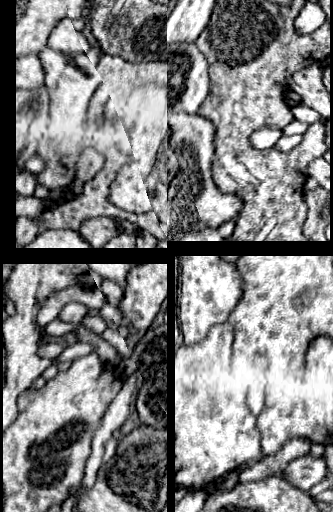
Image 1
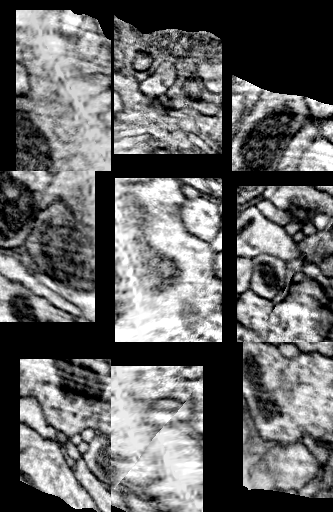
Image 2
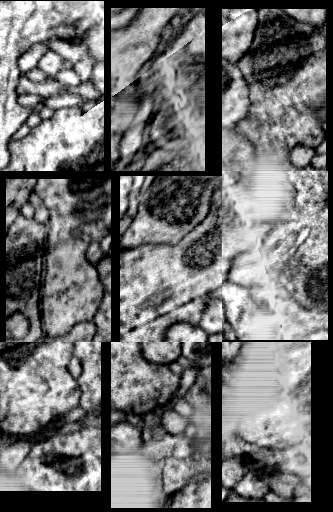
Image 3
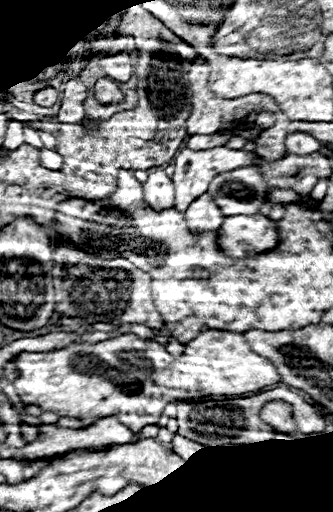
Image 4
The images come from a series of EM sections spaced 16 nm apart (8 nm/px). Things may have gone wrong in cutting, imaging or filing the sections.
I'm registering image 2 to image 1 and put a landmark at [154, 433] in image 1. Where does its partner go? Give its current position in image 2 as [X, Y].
[35, 235]

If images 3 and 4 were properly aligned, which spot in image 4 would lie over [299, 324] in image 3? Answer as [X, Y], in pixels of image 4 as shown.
[206, 106]

